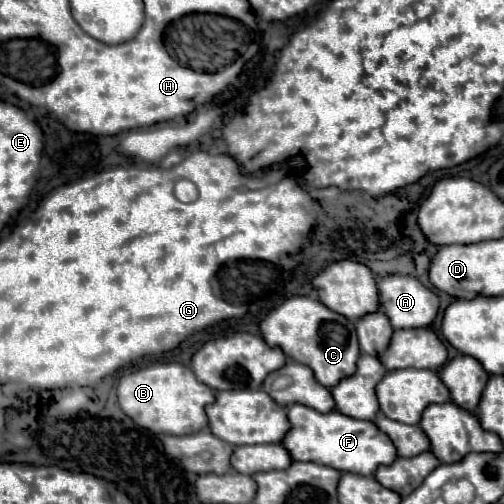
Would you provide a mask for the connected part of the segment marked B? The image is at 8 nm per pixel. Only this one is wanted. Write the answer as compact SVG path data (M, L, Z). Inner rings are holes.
M154 363L124 375L118 383L118 405L120 409L142 429L156 435L190 435L208 427L204 407L214 403L214 391L202 385L190 367L180 363Z

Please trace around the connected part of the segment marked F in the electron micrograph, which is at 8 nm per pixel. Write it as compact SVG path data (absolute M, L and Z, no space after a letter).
M290 405L286 413L290 429L284 435L282 445L294 461L318 461L318 465L330 465L338 471L372 475L378 465L390 465L398 457L392 441L378 431L372 421L352 419L338 411L318 413L304 405Z

